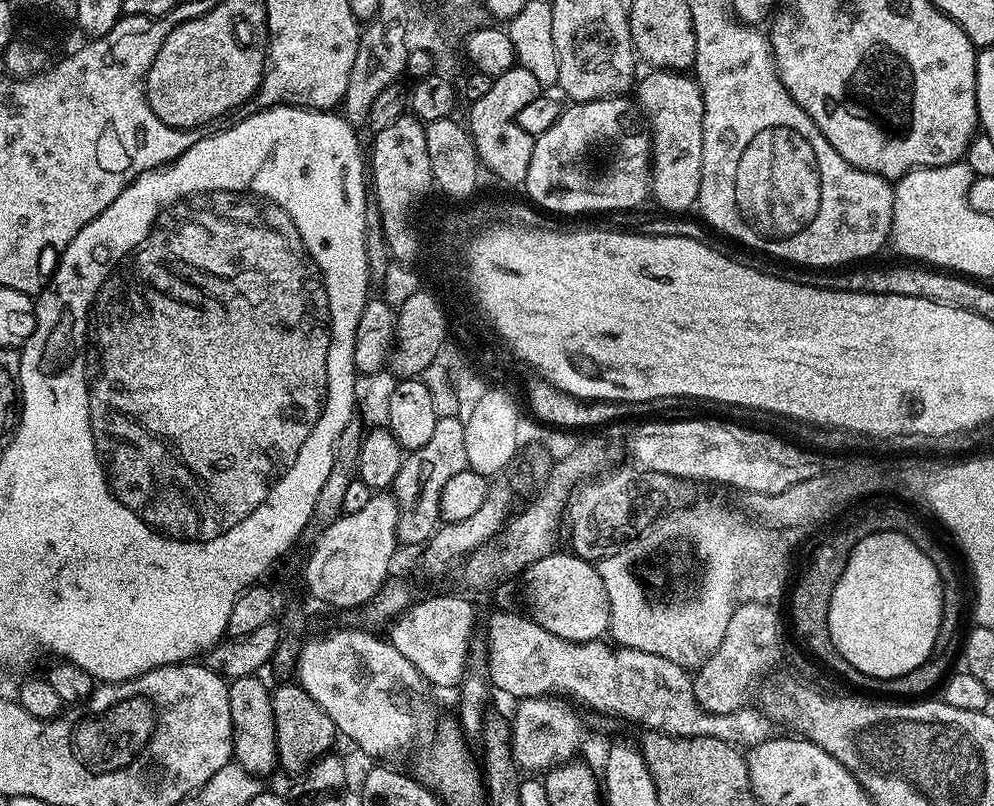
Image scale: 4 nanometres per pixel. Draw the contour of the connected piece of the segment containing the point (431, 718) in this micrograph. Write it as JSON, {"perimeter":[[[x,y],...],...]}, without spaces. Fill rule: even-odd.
{"perimeter":[[[340,628],[337,632],[328,632],[303,645],[294,672],[310,698],[314,698],[314,702],[318,702],[318,706],[330,714],[330,722],[334,722],[337,733],[343,739],[345,736],[353,740],[368,756],[400,756],[419,740],[427,741],[438,727],[436,708],[428,697],[429,685],[383,635],[375,636],[358,628]]]}

